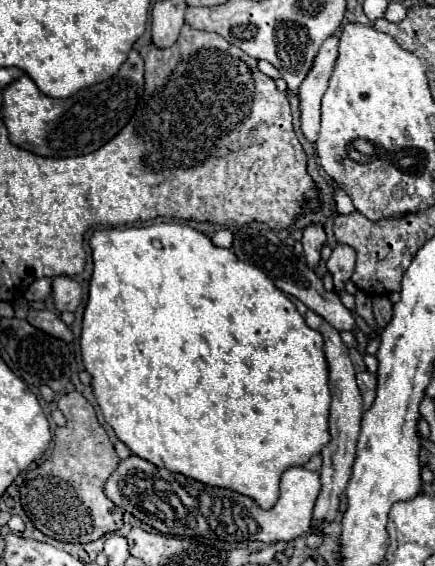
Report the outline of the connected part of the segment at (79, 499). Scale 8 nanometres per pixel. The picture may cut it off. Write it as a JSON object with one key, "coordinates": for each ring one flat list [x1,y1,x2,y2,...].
{"coordinates":[[68,392,58,398,58,408,66,416,66,426,56,428,54,432,54,450,46,458,46,462,38,468,32,468,24,476,24,484,20,486,20,498,22,506,26,508,32,522,42,530,46,536,62,540,62,542,94,542,102,538,108,532,116,532,122,528,122,508,116,506,106,494,104,484,112,476,112,472,118,466,118,456,114,452,114,446,104,430,102,424,98,424,94,406,80,394,80,392]]}

